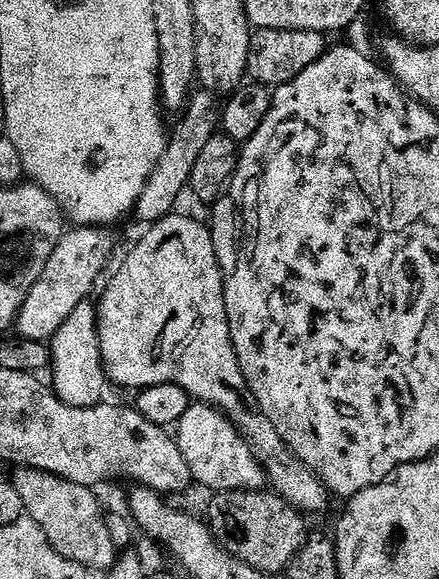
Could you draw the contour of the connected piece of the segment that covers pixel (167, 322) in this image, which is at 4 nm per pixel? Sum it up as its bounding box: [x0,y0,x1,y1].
[98,216,329,513]

